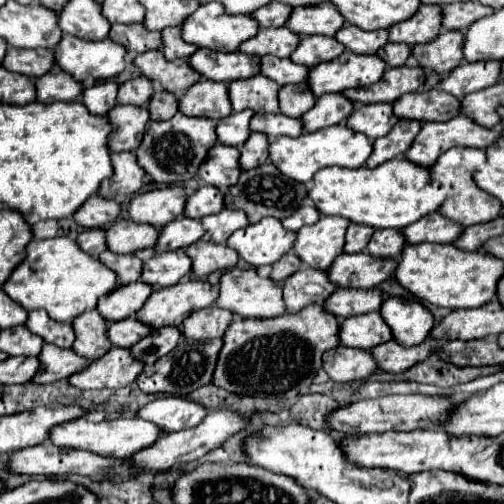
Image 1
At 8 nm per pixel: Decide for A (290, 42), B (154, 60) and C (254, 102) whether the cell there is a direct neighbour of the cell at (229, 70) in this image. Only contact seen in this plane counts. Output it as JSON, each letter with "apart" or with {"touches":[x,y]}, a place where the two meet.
{"A":{"touches":[249,53]},"B":{"touches":[193,70]},"C":{"touches":[243,78]}}

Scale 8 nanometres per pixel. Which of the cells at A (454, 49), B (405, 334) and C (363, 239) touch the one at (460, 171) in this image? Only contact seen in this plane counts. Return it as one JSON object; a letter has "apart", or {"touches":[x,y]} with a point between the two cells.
{"A":"apart","B":"apart","C":"apart"}

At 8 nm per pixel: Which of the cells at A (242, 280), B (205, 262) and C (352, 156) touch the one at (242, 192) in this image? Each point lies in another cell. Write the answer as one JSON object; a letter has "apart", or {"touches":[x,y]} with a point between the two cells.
{"A":"apart","B":"apart","C":{"touches":[287,175]}}

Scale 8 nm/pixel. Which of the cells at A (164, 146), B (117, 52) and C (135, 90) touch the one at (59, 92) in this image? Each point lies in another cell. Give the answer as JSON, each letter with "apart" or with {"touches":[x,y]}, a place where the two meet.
{"A":"apart","B":{"touches":[69,75]},"C":"apart"}

